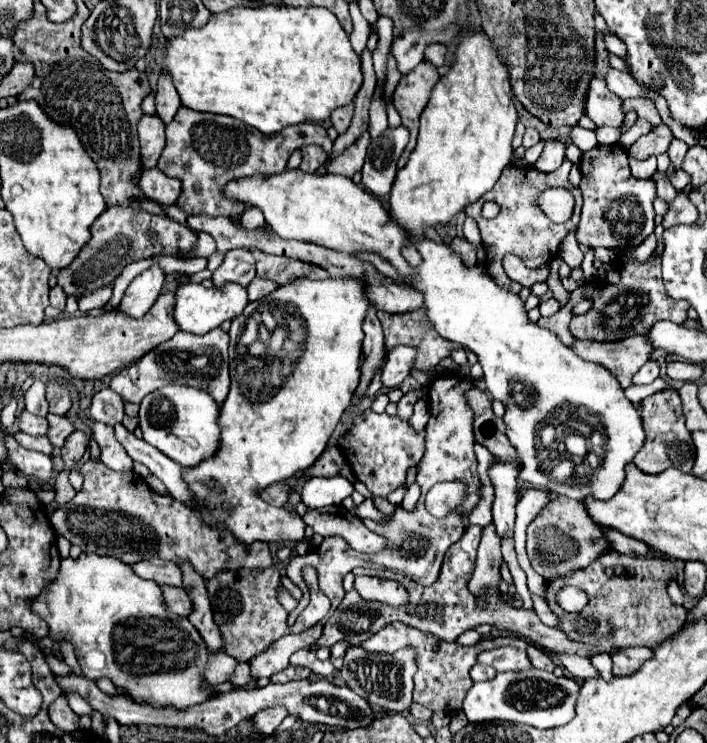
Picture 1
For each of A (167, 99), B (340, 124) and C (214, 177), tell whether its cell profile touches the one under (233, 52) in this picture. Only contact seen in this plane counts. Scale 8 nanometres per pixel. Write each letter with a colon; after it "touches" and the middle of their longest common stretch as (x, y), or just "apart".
A: touches (173, 86)
B: touches (339, 107)
C: touches (246, 122)

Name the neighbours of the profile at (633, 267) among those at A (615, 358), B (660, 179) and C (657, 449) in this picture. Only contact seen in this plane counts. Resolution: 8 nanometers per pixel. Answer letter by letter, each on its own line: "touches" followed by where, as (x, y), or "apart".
A: touches (610, 341)
B: apart
C: apart

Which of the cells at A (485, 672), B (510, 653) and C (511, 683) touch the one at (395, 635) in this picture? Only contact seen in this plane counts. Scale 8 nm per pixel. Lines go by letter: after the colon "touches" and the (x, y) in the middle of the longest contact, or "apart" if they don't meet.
A: touches (469, 673)
B: touches (486, 650)
C: touches (465, 695)

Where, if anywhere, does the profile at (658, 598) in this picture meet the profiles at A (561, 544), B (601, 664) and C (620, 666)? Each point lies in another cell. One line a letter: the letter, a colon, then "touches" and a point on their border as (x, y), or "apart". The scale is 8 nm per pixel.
A: touches (578, 568)
B: touches (601, 653)
C: touches (631, 647)

